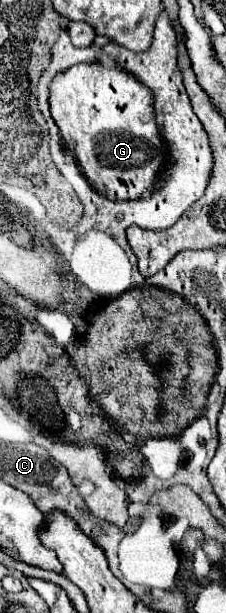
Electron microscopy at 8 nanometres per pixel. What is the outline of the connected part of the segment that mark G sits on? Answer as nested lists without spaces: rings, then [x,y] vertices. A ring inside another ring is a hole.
[[[78,63],[58,73],[48,89],[50,113],[58,125],[60,137],[66,149],[74,155],[82,175],[98,193],[112,201],[130,201],[136,199],[136,189],[154,189],[164,167],[164,147],[160,143],[160,131],[154,119],[152,91],[146,85],[140,85],[136,77],[112,65]]]

